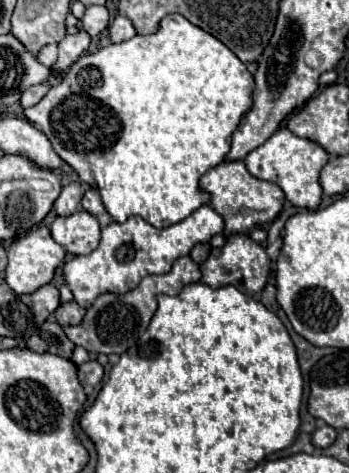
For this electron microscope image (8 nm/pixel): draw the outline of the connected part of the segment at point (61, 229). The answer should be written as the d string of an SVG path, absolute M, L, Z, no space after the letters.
M78 211L68 217L56 217L52 227L52 237L72 255L86 255L98 247L100 225L88 211Z

